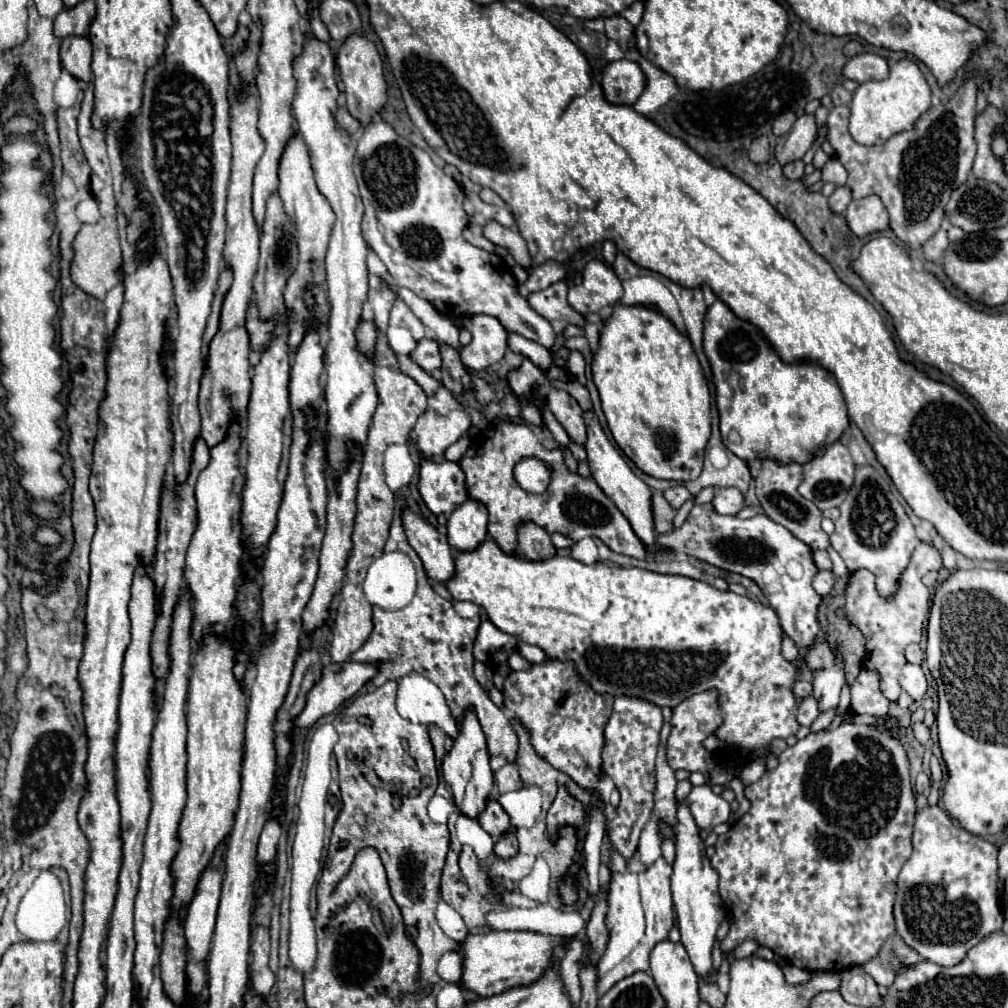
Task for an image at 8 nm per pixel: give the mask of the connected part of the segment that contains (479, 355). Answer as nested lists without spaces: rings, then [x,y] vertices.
[[[480,314],[468,316],[464,328],[472,332],[472,342],[460,352],[468,370],[484,370],[502,360],[508,350],[508,330],[498,318],[480,318]]]

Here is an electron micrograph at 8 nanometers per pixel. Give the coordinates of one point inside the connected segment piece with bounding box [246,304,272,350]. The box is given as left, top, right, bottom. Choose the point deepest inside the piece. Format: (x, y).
(259, 331)

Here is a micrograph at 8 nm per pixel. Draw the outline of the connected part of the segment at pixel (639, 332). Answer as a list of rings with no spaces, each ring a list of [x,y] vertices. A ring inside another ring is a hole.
[[[616,304],[600,330],[600,348],[592,360],[592,374],[616,444],[644,474],[676,482],[690,482],[700,476],[704,448],[710,438],[710,390],[690,340],[664,314],[644,306]]]

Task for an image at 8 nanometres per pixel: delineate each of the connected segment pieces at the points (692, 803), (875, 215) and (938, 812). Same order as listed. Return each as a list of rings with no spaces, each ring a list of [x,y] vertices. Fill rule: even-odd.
[[[708,784],[694,786],[686,798],[686,806],[690,808],[700,828],[714,828],[718,824],[724,824],[732,814],[730,804],[722,796],[714,794]]]
[[[868,196],[864,200],[852,200],[844,216],[846,216],[848,228],[858,238],[888,230],[888,214],[884,212],[884,206],[880,204],[878,196]]]
[[[926,806],[916,816],[912,846],[912,856],[898,874],[896,932],[924,960],[954,966],[972,946],[1004,924],[998,890],[998,848],[956,826],[938,806]]]

